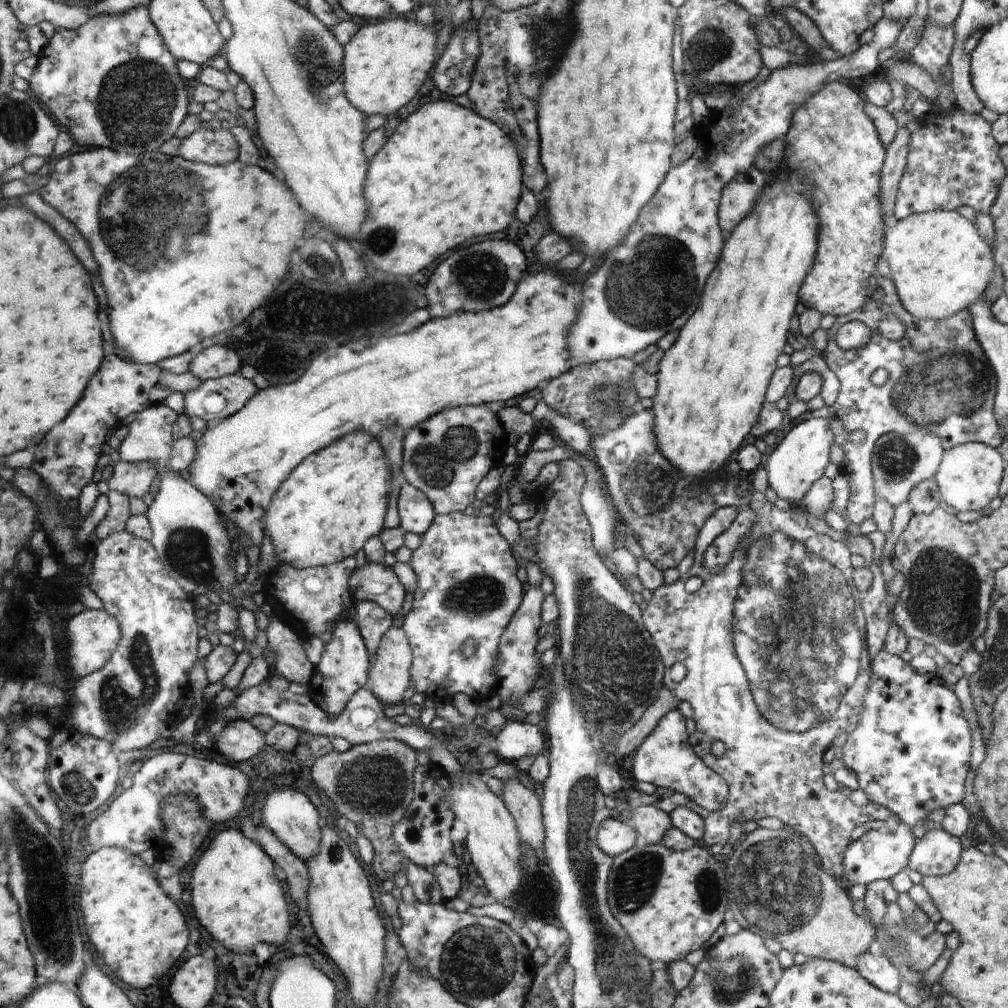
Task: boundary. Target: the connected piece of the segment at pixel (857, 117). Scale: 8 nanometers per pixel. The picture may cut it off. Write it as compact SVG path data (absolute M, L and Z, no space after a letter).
M834 81L833 83L825 84L816 94L813 94L808 102L800 105L800 112L796 110L794 114L794 120L792 122L792 132L787 132L784 136L784 156L788 158L788 164L792 168L798 168L802 170L810 182L812 182L812 204L816 204L816 212L818 212L820 218L820 256L816 256L815 263L816 268L812 267L812 276L808 276L808 280L804 279L804 288L800 288L800 302L807 308L813 308L821 312L823 316L831 314L832 316L844 316L850 314L858 308L862 308L866 304L866 301L870 298L871 291L869 290L868 279L872 276L874 268L876 268L876 262L878 262L878 256L882 254L882 236L884 236L884 230L886 230L886 224L884 224L885 212L882 211L882 204L880 203L880 170L883 170L882 164L884 164L884 144L880 140L878 129L875 127L874 121L871 119L868 112L864 112L864 102L862 102L862 96L848 88L846 84L840 83L840 81Z

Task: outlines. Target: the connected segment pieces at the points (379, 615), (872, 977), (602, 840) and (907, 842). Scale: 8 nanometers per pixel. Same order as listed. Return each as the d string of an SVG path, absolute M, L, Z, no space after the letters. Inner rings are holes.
M360 601L355 608L354 622L360 628L363 640L373 659L376 656L380 639L393 625L393 616L372 601Z
M864 953L859 956L855 968L870 984L887 993L897 994L903 981L898 969L884 955Z
M609 818L603 820L599 826L598 845L612 858L634 847L634 840L636 840L636 834L628 826L628 822L622 824L618 822L618 818Z
M900 821L895 832L880 832L870 829L862 837L848 847L847 854L843 856L844 878L847 885L865 884L868 886L878 879L891 880L899 874L910 862L911 852L915 848L916 839L912 829Z

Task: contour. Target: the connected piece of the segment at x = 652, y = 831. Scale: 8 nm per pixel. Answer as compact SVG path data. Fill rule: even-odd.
M624 801L620 809L624 808L630 808L632 811L630 822L632 822L636 832L640 833L641 838L651 845L661 843L664 835L672 828L671 816L656 806L630 807Z

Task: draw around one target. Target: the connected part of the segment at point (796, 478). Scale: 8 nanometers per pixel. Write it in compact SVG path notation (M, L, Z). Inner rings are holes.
M806 416L786 434L780 444L769 450L763 467L767 470L768 486L776 492L778 498L788 500L792 507L806 510L805 496L811 490L810 486L814 486L815 481L824 474L832 440L834 436L828 428L828 418Z

